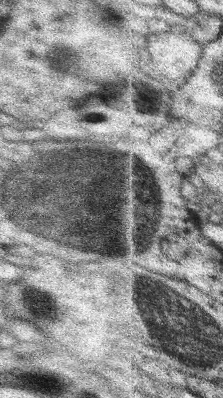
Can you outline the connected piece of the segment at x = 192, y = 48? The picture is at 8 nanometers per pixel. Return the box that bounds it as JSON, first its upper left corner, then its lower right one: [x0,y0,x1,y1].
[150,28,204,82]

